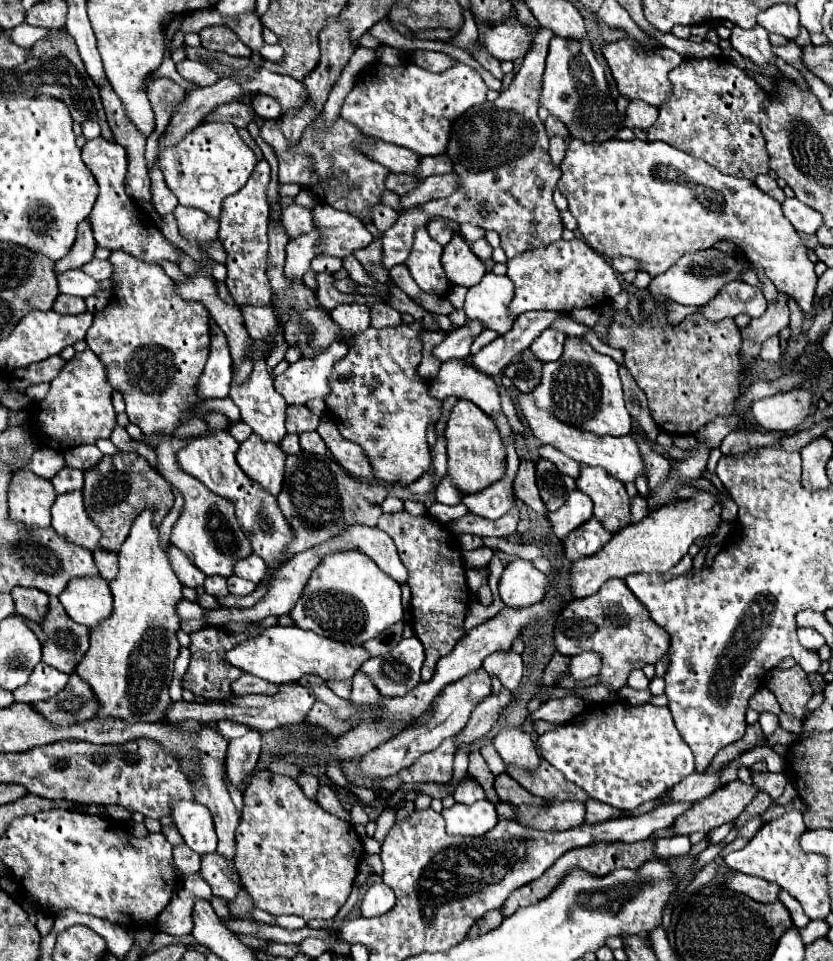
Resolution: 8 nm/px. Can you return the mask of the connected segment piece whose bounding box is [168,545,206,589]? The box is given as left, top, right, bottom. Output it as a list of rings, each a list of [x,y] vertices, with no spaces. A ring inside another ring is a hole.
[[[170,545],[168,547],[168,555],[170,555],[170,563],[174,567],[174,573],[178,575],[178,579],[180,579],[182,585],[196,589],[196,587],[200,587],[204,583],[206,575],[198,567],[194,567],[190,563],[190,559],[186,559],[186,555],[178,547]]]

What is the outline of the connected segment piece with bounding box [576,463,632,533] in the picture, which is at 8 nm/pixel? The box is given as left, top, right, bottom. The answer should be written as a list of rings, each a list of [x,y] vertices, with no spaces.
[[[584,463],[578,475],[576,487],[586,493],[594,503],[594,517],[600,519],[608,533],[618,533],[632,523],[630,497],[624,483],[618,483],[612,475],[606,475],[602,467],[586,467]]]

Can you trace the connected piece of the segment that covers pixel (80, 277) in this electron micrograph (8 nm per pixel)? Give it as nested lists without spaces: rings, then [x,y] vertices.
[[[70,269],[58,275],[58,291],[64,295],[88,297],[88,295],[94,295],[98,289],[100,289],[98,281],[94,281],[82,269]]]

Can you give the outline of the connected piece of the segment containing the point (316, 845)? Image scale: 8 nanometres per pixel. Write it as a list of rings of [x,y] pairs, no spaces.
[[[258,771],[244,789],[242,819],[236,829],[236,871],[254,905],[272,915],[332,919],[346,903],[364,855],[350,823],[328,815],[290,777]]]

